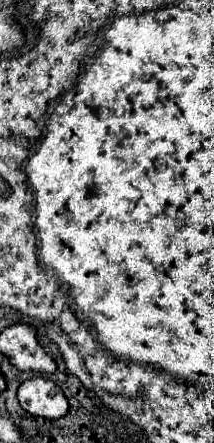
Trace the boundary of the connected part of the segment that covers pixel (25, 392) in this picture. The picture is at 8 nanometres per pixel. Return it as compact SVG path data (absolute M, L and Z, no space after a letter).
M42 376L22 382L18 388L18 400L26 412L48 420L60 418L68 412L68 398L64 392L52 380Z

